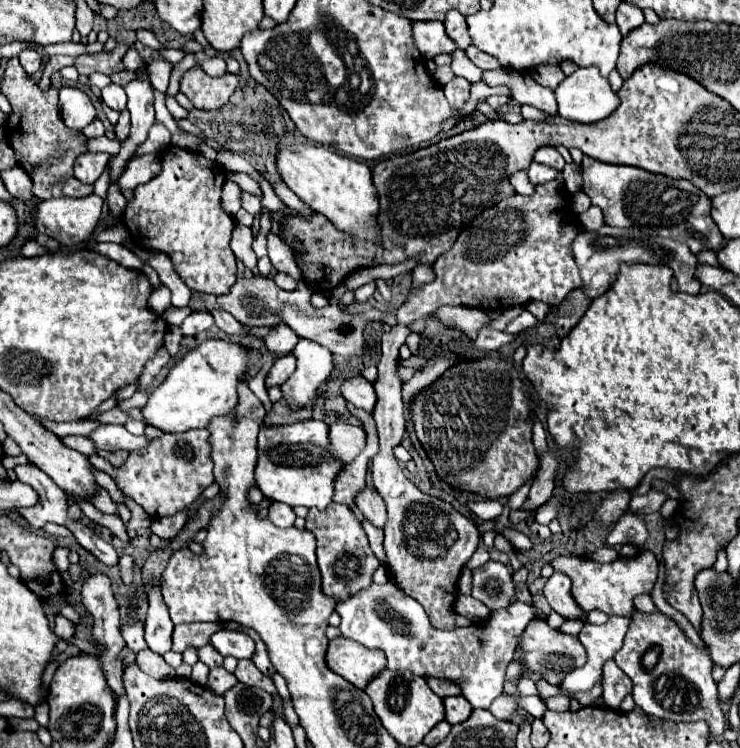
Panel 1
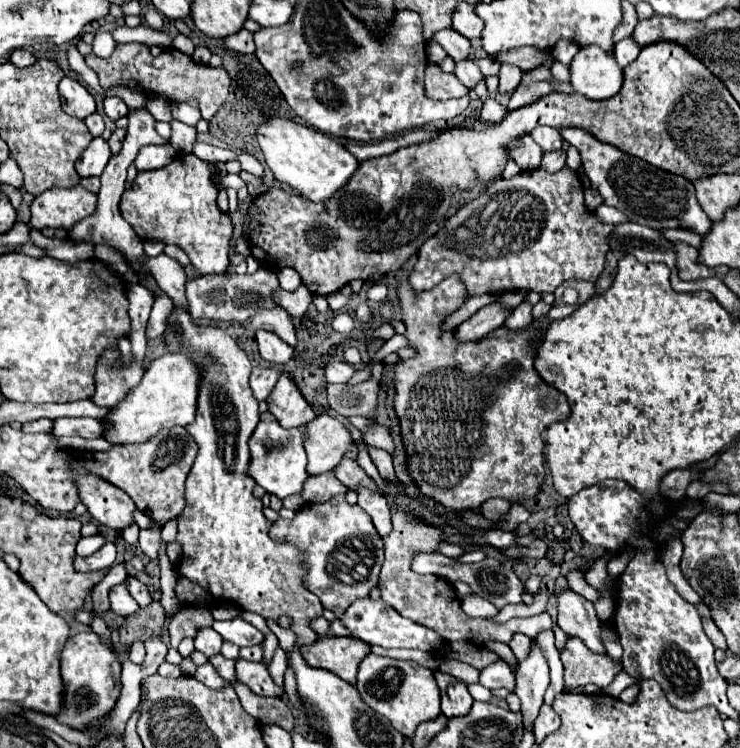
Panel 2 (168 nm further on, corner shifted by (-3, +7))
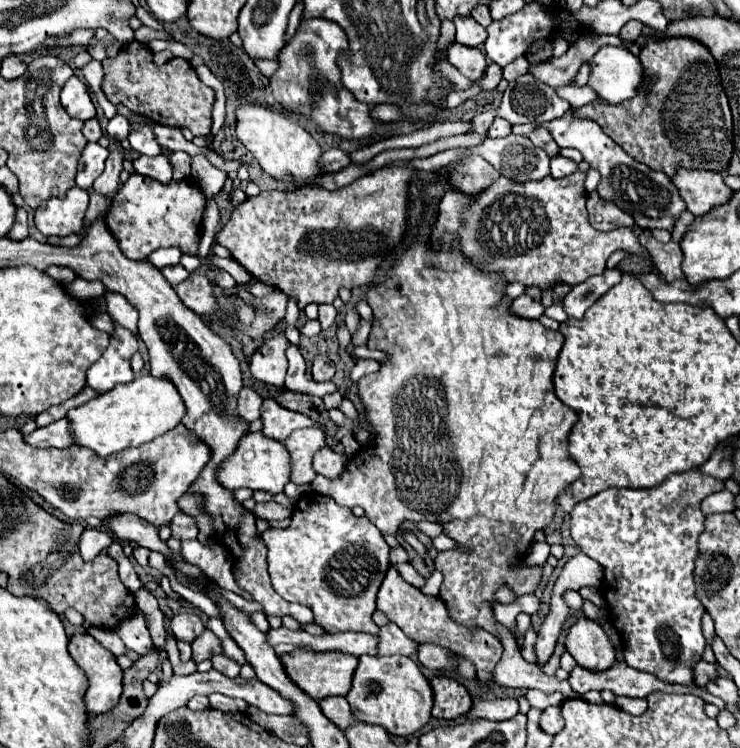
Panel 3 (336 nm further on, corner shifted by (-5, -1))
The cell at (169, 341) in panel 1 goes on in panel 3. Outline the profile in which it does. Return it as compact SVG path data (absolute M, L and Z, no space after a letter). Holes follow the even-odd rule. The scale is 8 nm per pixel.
M172 265L172 267L164 267L162 275L170 285L178 285L178 281L184 281L188 277L188 271L182 265Z

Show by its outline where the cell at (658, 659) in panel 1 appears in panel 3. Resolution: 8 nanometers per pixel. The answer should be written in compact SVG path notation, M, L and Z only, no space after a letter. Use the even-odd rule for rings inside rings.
M690 469L686 473L670 475L668 481L650 489L604 489L602 493L578 503L570 513L572 539L582 553L598 561L604 569L608 621L622 637L626 663L668 683L694 685L692 665L702 659L706 647L702 637L702 615L706 609L696 599L694 561L698 557L698 537L704 531L700 503L704 497L722 489L724 481L704 475L700 469Z

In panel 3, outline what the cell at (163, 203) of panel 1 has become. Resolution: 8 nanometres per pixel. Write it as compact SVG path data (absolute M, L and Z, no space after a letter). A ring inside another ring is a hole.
M134 173L112 197L112 205L106 211L104 223L128 259L142 261L160 247L180 247L184 253L196 255L204 207L206 197L188 181L160 185L150 177Z

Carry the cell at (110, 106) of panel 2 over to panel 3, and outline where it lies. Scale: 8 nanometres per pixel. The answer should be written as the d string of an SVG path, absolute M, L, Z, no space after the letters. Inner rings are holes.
M116 115L114 119L110 119L110 123L108 123L108 127L106 127L108 135L114 137L116 141L124 141L124 139L128 137L128 129L130 129L128 119L122 117L122 115Z

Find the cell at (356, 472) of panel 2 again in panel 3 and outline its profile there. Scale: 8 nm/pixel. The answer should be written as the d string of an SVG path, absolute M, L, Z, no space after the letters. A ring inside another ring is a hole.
M322 447L320 453L316 451L314 459L312 459L312 467L316 473L324 475L324 477L338 477L344 471L346 465L346 457L334 453L330 447Z

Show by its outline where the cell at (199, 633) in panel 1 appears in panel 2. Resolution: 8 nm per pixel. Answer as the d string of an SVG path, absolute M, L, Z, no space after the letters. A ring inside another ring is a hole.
M194 607L194 609L182 609L182 613L174 615L170 619L170 645L176 647L184 637L196 637L196 633L204 627L212 627L214 617L208 607Z

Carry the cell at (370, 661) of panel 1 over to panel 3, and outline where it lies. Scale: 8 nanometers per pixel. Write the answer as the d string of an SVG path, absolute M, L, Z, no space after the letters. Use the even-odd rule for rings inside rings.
M294 649L290 653L280 655L280 661L284 665L284 671L292 679L292 683L298 685L308 697L320 701L330 695L348 693L348 689L352 687L352 673L356 669L358 657L348 657L346 653L312 653L306 649Z

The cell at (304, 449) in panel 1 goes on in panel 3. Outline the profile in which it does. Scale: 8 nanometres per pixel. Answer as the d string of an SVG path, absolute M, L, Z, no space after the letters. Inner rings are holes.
M246 433L240 437L236 449L232 455L228 455L216 469L216 481L234 491L240 487L248 487L252 491L268 491L272 495L282 493L284 485L290 481L290 457L288 451L284 451L284 445L280 441L272 441L264 437L262 433Z

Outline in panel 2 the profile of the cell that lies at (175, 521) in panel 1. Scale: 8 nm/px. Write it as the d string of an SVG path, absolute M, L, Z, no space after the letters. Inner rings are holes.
M152 521L152 527L140 531L138 543L140 543L140 549L142 549L148 557L156 557L156 555L158 555L160 533L162 533L162 523L158 523L158 521Z

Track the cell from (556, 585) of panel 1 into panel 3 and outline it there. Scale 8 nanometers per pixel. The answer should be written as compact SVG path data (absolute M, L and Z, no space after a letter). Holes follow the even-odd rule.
M578 619L566 637L566 651L576 663L590 671L606 671L616 661L614 647L600 623Z

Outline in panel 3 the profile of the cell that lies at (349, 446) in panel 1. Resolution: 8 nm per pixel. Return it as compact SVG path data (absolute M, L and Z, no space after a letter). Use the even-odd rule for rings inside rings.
M304 427L290 433L290 437L284 441L284 447L290 453L292 461L292 471L290 471L292 483L306 485L316 477L312 469L312 457L324 445L326 445L324 433L318 427Z

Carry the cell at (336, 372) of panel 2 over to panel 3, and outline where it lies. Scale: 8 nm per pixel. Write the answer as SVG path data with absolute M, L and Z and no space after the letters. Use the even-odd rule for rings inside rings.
M314 355L312 359L312 377L314 381L328 381L332 375L334 375L334 363L324 359L324 355Z

